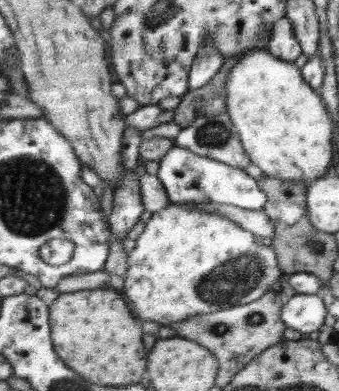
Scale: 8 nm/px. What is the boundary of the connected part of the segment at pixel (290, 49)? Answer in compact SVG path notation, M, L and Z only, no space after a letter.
M282 18L273 24L267 50L275 57L294 62L302 54L300 43L294 36L289 18Z

